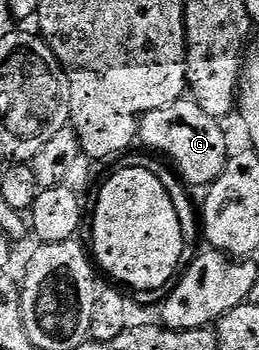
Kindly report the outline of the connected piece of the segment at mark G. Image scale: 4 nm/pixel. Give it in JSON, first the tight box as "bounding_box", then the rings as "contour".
{"bounding_box":[138,99,229,188],"contour":[[[180,99],[165,108],[144,114],[140,118],[138,138],[141,145],[143,143],[151,149],[163,151],[177,161],[177,167],[182,177],[195,187],[202,186],[201,188],[204,188],[210,186],[223,173],[229,160],[226,130],[216,118],[205,112],[193,99]]]}

